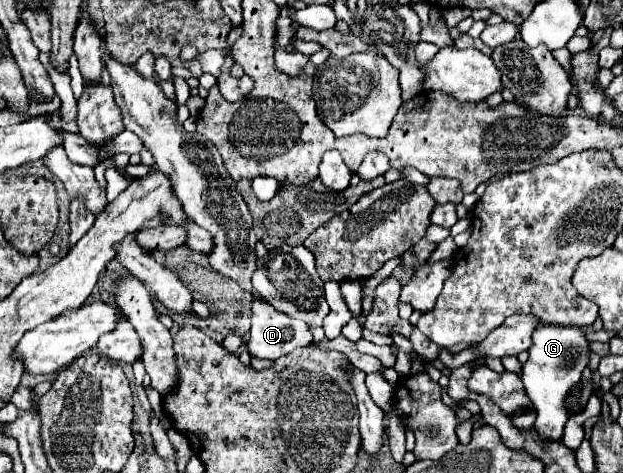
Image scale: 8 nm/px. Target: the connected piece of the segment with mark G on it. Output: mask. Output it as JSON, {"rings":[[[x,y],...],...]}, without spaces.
{"rings":[[[538,326],[532,336],[530,358],[522,366],[522,382],[528,398],[536,408],[536,432],[544,442],[558,442],[562,438],[568,412],[564,408],[564,398],[576,382],[580,382],[582,370],[588,366],[588,342],[584,332],[578,328],[556,328],[556,326]]]}

